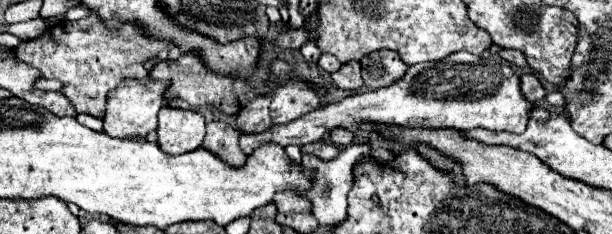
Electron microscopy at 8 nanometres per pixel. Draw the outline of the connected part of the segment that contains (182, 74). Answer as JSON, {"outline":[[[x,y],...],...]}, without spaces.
{"outline":[[[184,54],[176,60],[164,60],[158,62],[152,72],[150,72],[152,80],[168,80],[170,86],[164,92],[166,100],[178,100],[182,98],[184,102],[188,102],[190,106],[214,106],[226,114],[236,114],[238,112],[238,100],[232,96],[232,82],[226,76],[216,76],[214,72],[210,72],[194,54]]]}

